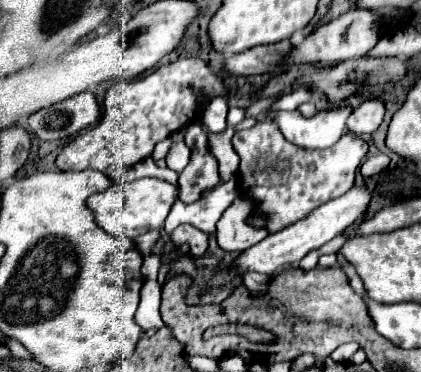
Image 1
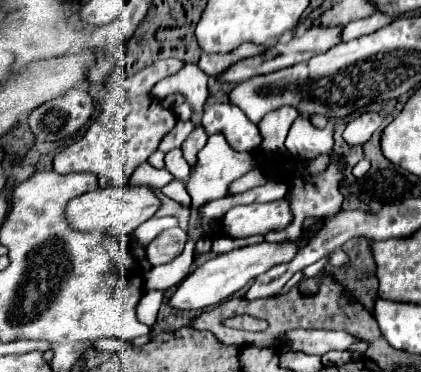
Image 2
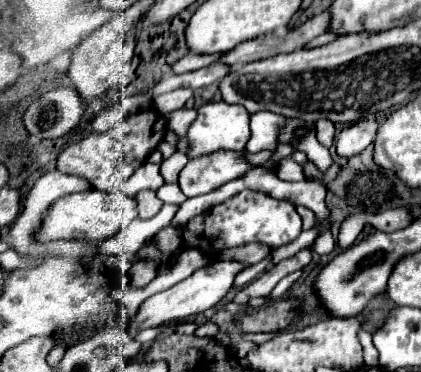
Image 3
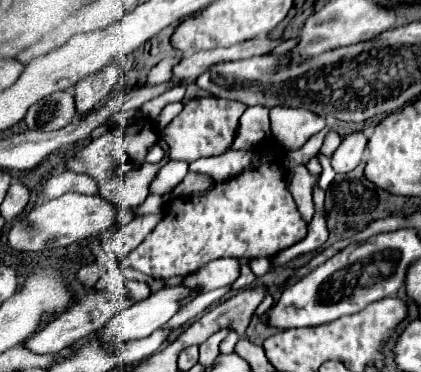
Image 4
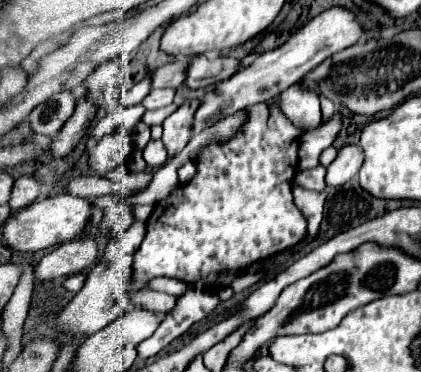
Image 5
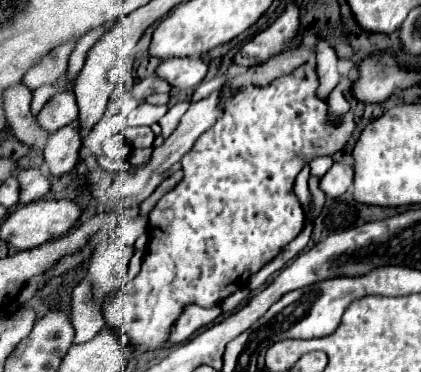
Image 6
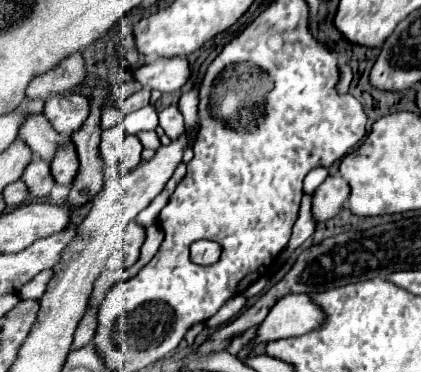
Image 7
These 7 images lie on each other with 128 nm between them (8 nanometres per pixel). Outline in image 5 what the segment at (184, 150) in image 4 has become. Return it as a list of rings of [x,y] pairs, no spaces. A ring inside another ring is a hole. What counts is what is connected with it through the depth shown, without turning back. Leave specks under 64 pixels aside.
[[[190,100],[190,102],[184,102],[174,114],[170,114],[162,128],[164,128],[164,136],[162,136],[162,142],[168,150],[168,156],[174,158],[176,154],[180,154],[184,150],[184,146],[192,140],[192,134],[194,134],[194,126],[196,126],[196,110],[200,108],[200,102],[198,100]]]

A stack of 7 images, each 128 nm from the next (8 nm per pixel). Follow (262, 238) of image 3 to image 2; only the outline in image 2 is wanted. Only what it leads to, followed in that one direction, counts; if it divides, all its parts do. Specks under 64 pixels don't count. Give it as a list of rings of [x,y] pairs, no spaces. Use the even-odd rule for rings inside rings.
[[[284,200],[250,204],[232,208],[222,216],[222,220],[216,220],[216,232],[234,238],[244,238],[252,234],[264,236],[272,228],[284,228],[288,220],[292,220],[292,212],[288,212],[288,204],[284,204]]]

